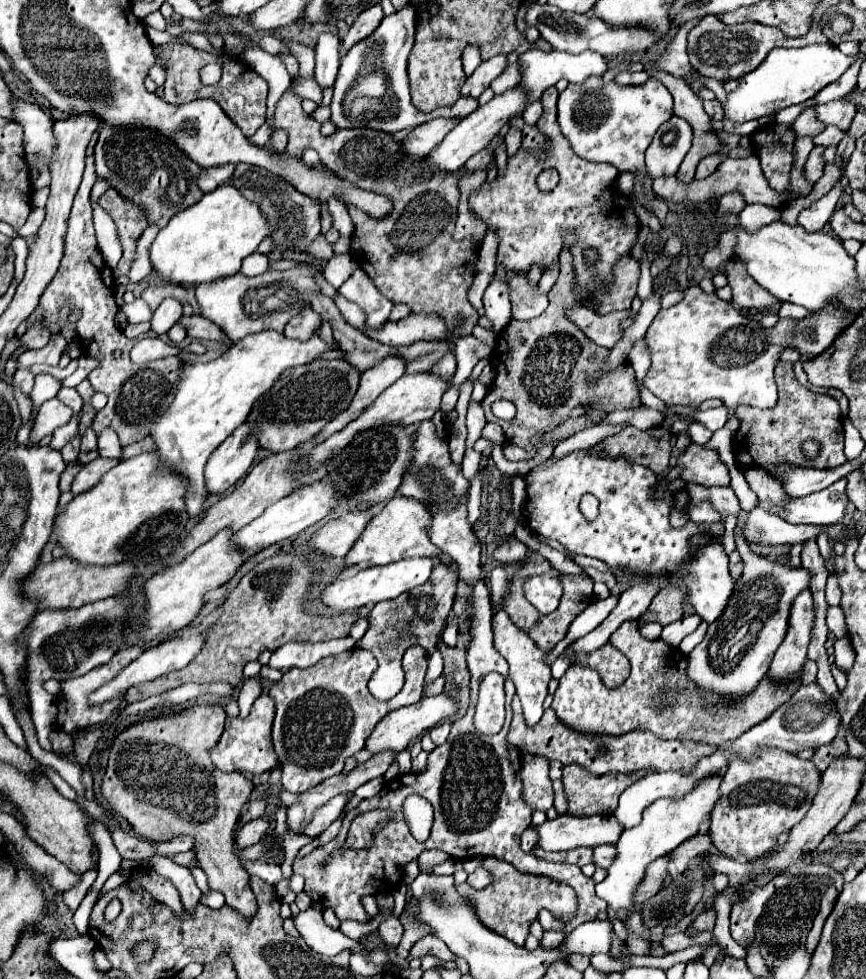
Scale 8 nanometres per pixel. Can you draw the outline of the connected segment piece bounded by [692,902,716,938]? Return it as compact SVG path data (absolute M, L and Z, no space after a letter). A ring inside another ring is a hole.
M714 902L710 904L708 910L704 910L694 922L692 922L692 938L698 934L698 932L712 932L714 930L714 924L716 924L716 912L714 912Z

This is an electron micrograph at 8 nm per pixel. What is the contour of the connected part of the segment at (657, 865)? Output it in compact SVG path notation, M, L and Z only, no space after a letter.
M664 856L664 858L658 858L656 862L652 862L652 866L648 866L648 870L644 874L644 882L640 882L640 890L636 890L636 904L638 906L644 900L652 898L662 888L668 860L670 860L670 856Z

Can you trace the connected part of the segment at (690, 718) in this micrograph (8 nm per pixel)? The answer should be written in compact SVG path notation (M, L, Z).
M624 622L612 636L612 642L614 640L618 650L626 654L632 666L626 682L616 688L608 688L602 678L584 664L572 664L560 678L552 708L556 710L556 716L572 730L578 730L582 734L620 736L640 728L650 730L664 740L698 740L724 746L768 718L778 706L782 706L782 702L788 702L788 696L792 696L802 684L802 674L794 676L788 682L776 682L770 678L770 674L766 674L760 680L760 686L756 686L756 690L748 698L744 698L742 704L720 706L720 710L716 710L718 714L712 714L712 710L704 708L704 698L700 700L702 690L688 678L686 654L682 654L680 650L676 652L674 646L668 646L660 638L652 642L646 640L638 632L636 622Z

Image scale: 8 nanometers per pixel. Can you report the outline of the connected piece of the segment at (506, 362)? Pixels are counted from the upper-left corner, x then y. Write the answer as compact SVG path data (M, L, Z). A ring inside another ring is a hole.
M562 250L560 276L548 294L550 306L538 318L526 322L510 320L508 328L498 334L496 348L490 356L490 362L494 366L494 382L490 392L480 404L486 412L486 420L500 424L506 440L520 448L528 444L528 438L534 432L550 430L554 428L554 424L564 422L576 404L598 402L592 408L606 412L640 406L640 396L634 386L634 370L628 362L616 368L614 372L606 374L598 386L594 388L588 386L588 378L600 370L600 366L608 356L608 350L588 340L584 332L566 318L566 306L578 306L572 284L574 284L572 254L568 250ZM590 358L594 358L594 362L590 362ZM496 400L510 400L518 408L514 422L494 418L490 406Z

